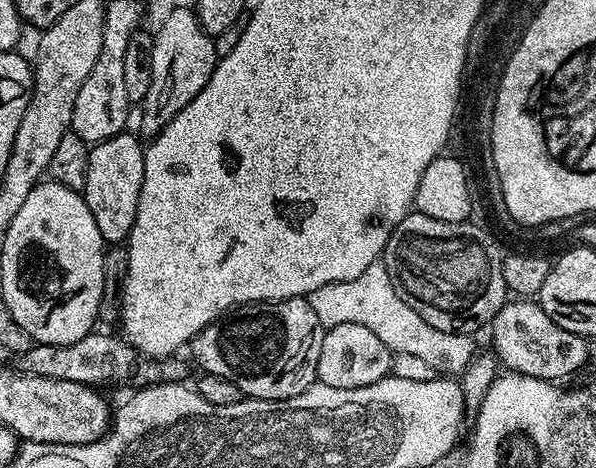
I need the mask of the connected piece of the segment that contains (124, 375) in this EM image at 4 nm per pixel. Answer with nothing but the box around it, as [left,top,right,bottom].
[19,331,188,387]

